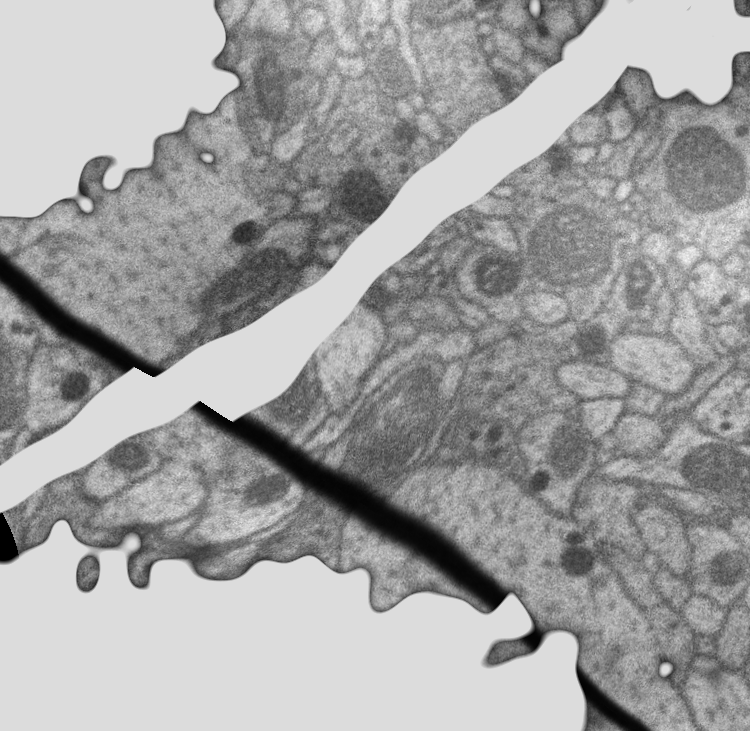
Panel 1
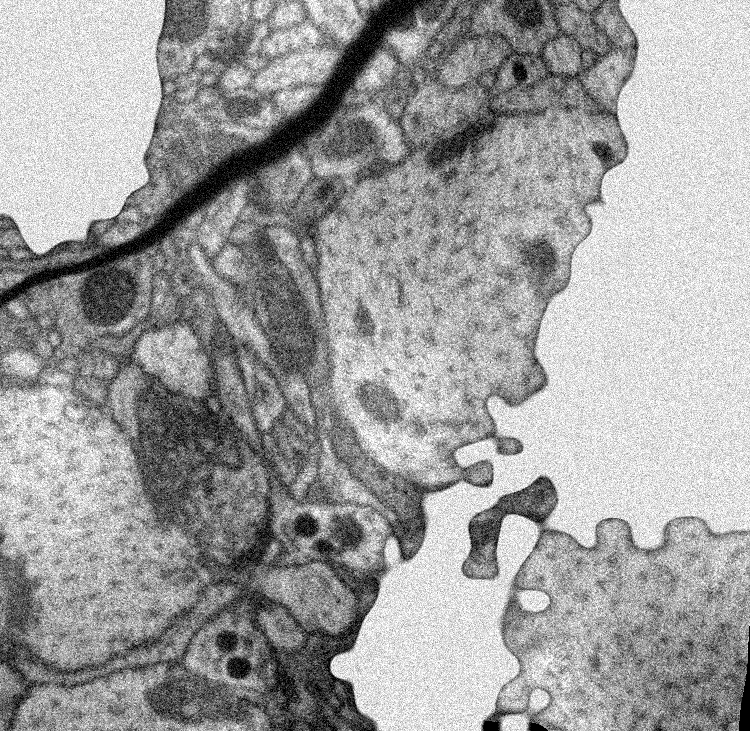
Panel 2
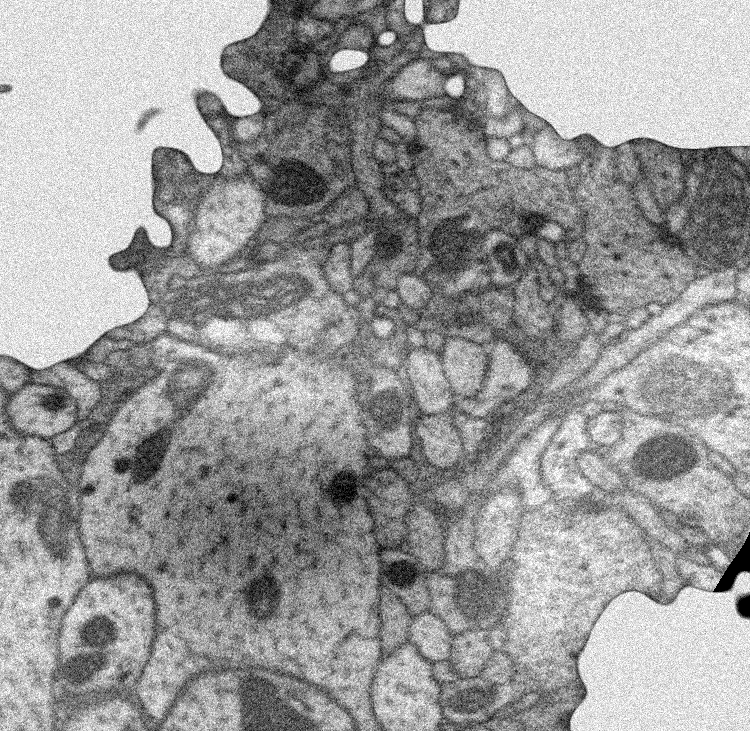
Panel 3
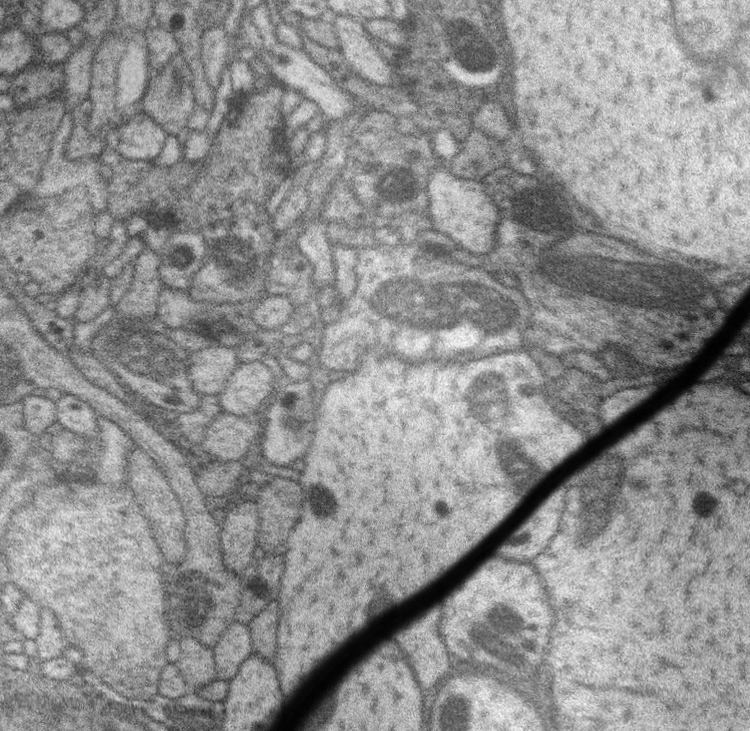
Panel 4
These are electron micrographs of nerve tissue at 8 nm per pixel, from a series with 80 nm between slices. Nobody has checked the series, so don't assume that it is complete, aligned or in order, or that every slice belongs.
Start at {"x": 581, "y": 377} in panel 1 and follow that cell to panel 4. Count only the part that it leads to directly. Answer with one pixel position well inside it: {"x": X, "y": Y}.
{"x": 251, "y": 382}

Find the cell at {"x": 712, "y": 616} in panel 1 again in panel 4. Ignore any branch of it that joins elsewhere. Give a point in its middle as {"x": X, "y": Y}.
{"x": 234, "y": 646}

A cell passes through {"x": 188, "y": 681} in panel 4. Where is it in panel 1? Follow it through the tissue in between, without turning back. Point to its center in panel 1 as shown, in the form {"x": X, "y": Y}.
{"x": 733, "y": 643}

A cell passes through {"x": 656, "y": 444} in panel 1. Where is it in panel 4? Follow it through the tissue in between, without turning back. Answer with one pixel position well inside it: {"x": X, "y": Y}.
{"x": 227, "y": 438}

